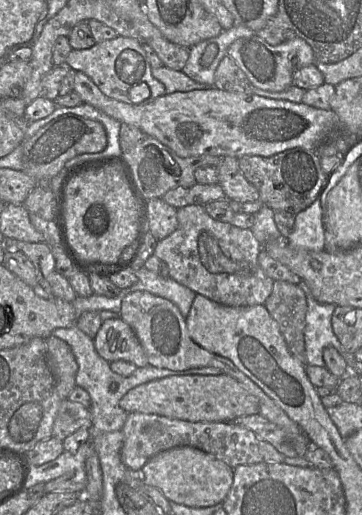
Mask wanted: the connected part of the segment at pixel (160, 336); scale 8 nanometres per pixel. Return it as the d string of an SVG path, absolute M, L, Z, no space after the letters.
M133 291L121 303L120 317L135 332L150 365L169 370L186 370L199 367L218 368L222 373L235 378L259 403L259 413L277 426L291 432L302 433L301 427L292 420L275 402L241 372L231 360L211 353L195 343L186 326L186 318L171 301L146 291Z

